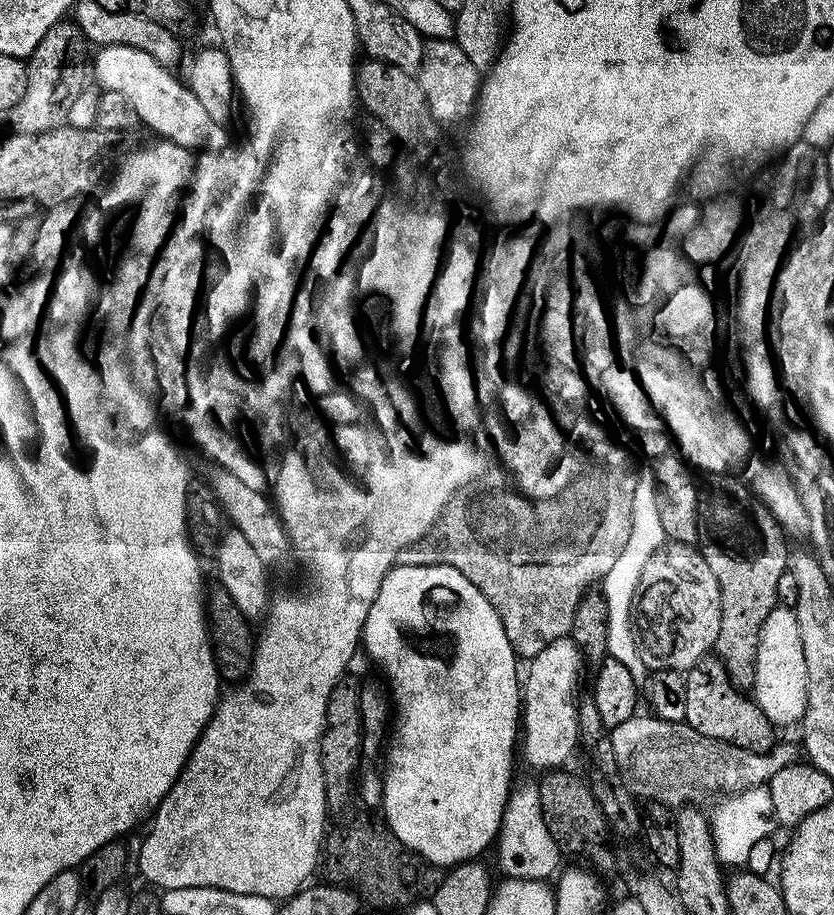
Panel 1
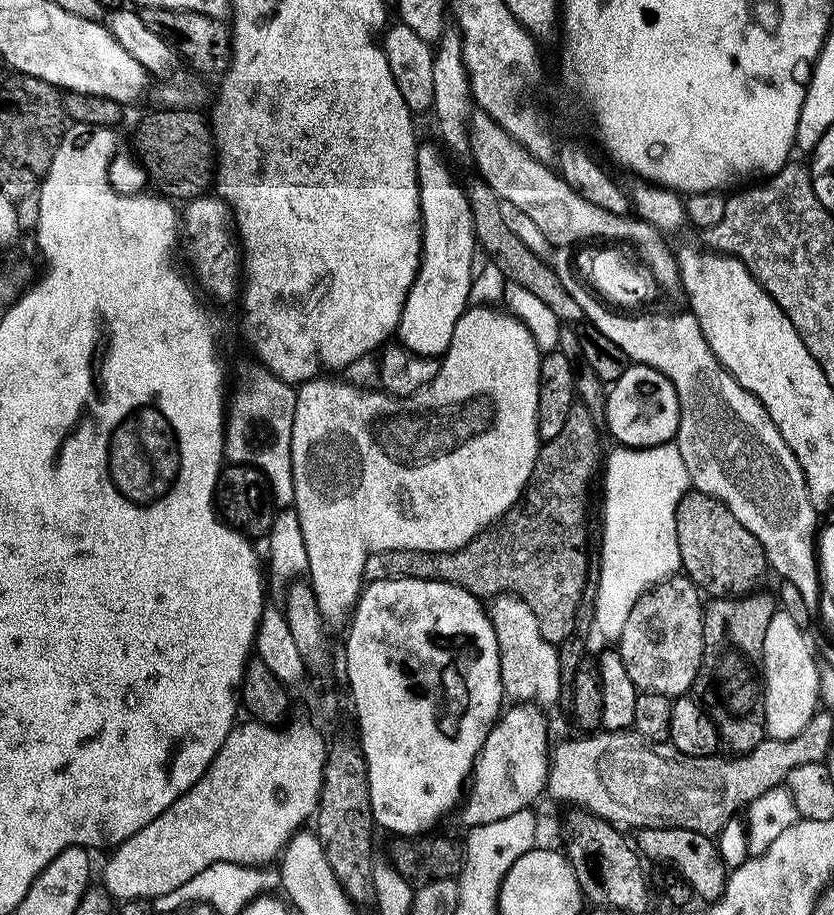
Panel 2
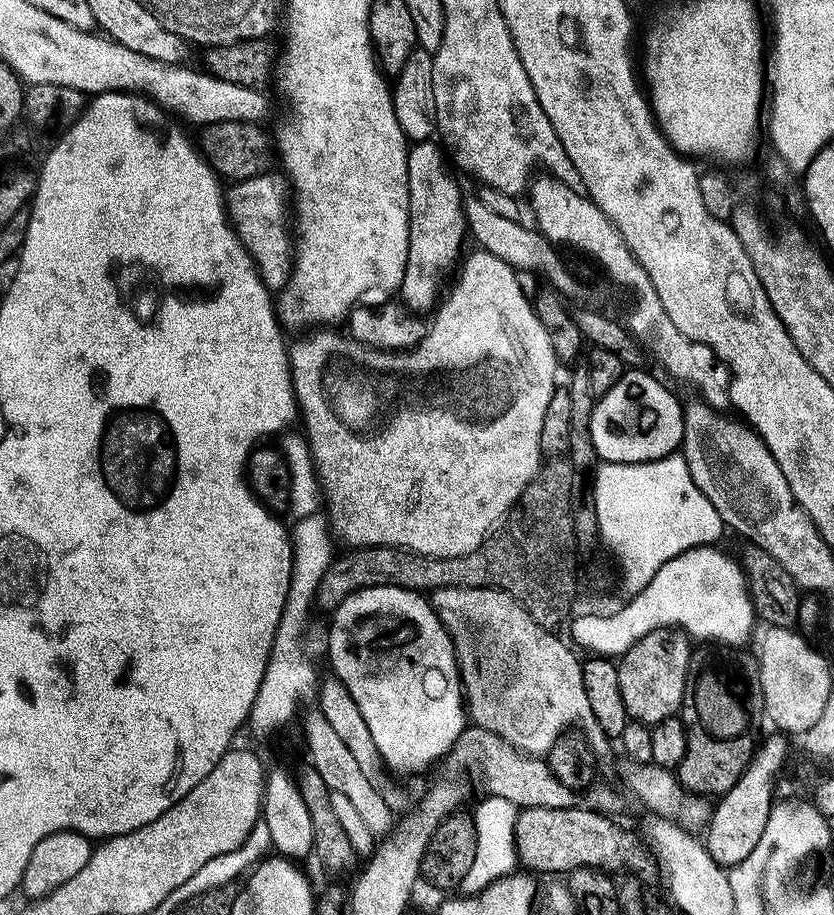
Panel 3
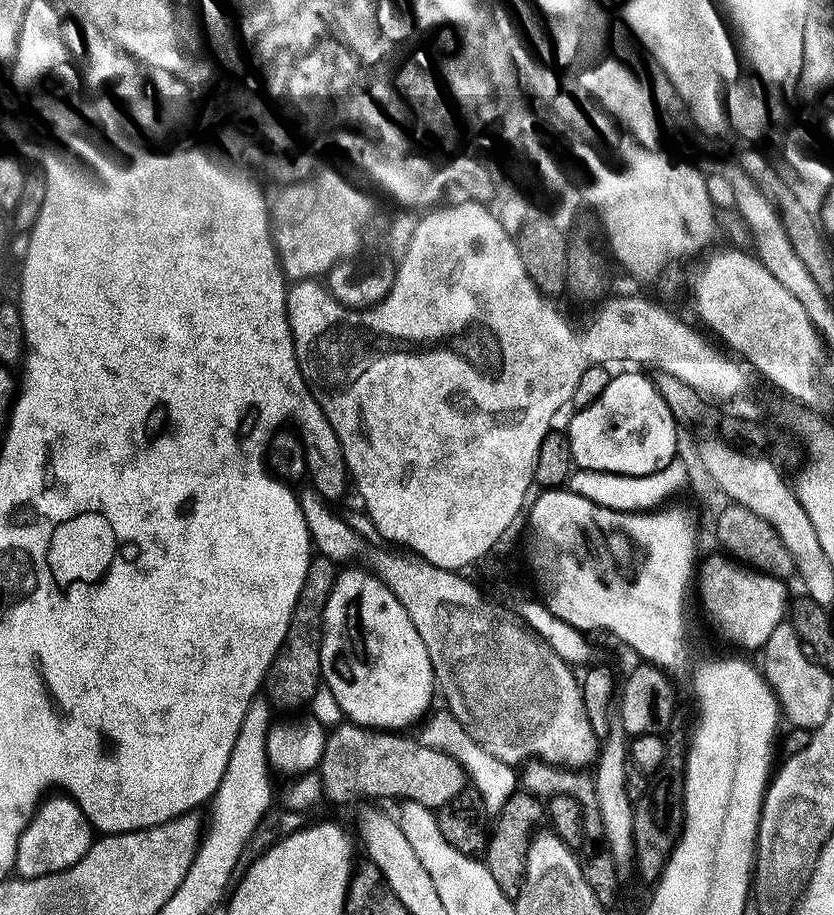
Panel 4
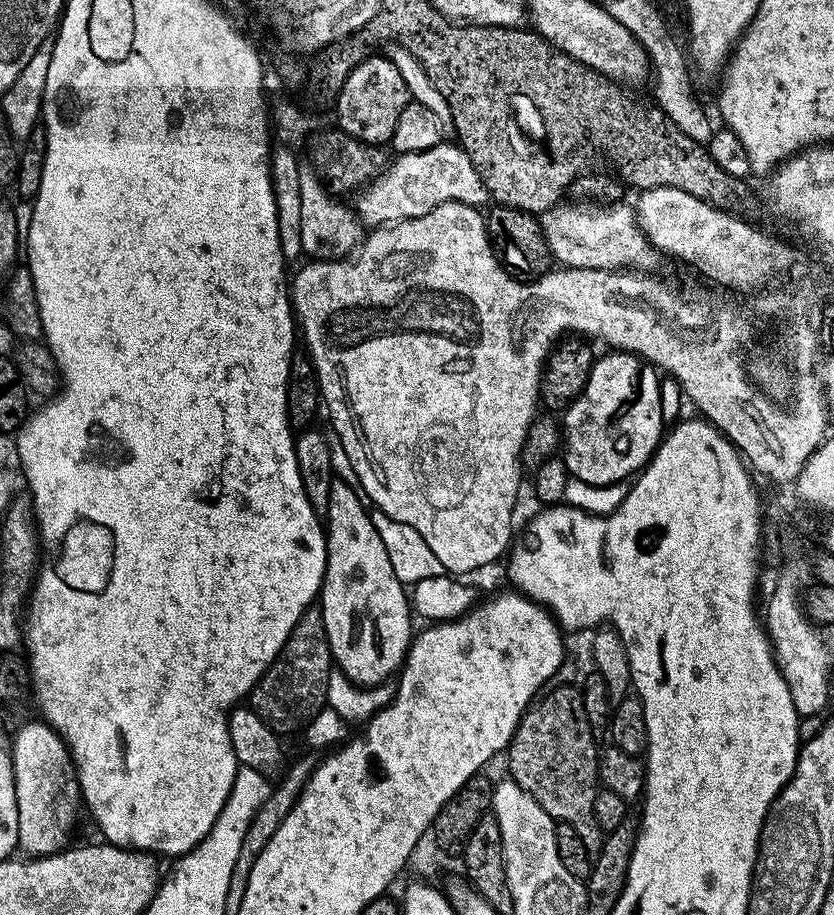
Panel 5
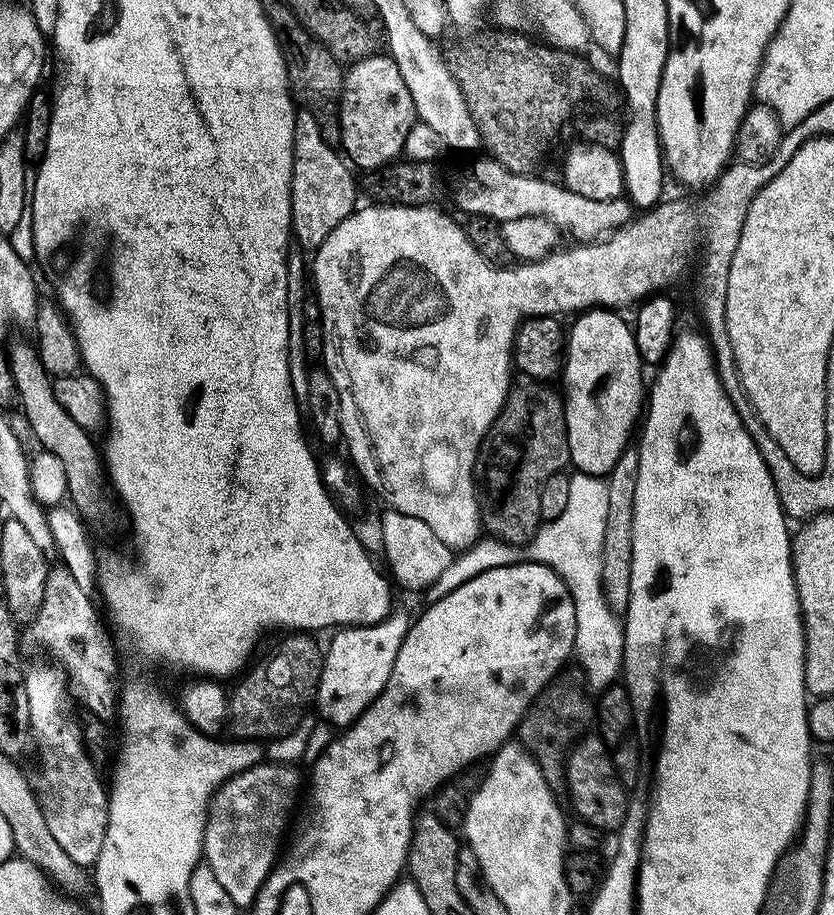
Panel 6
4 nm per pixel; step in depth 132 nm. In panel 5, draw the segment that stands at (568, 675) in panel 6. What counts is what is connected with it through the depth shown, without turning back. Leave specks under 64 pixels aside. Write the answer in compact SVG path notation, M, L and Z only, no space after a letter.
M564 684L553 692L547 692L529 707L514 730L506 749L507 775L544 805L556 822L584 826L580 828L582 842L588 852L596 854L606 835L602 829L592 826L596 823L594 802L598 791L598 736L586 718L584 694L579 687L571 688Z

